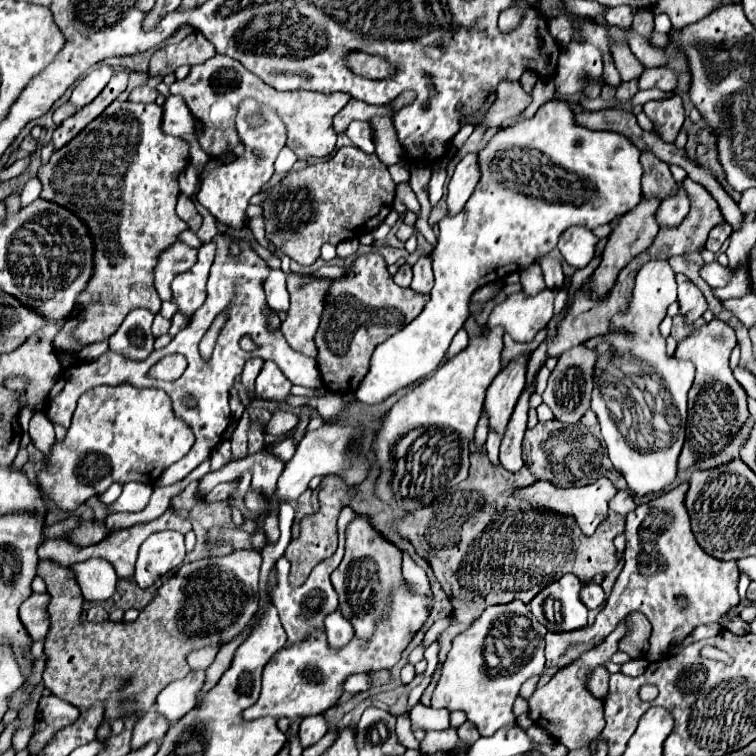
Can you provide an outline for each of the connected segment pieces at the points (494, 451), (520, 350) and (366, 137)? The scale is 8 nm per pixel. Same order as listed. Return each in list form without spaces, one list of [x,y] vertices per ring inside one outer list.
[[[489,430],[489,438],[487,438],[487,456],[493,464],[499,464],[499,444],[501,444],[501,436],[495,434],[495,430]]]
[[[544,327],[536,337],[529,343],[515,342],[507,333],[503,336],[504,347],[502,350],[502,368],[505,368],[513,358],[533,352],[545,339],[546,327]]]
[[[351,122],[345,134],[363,152],[367,152],[367,154],[373,154],[375,152],[375,144],[373,144],[373,136],[371,136],[369,122]]]

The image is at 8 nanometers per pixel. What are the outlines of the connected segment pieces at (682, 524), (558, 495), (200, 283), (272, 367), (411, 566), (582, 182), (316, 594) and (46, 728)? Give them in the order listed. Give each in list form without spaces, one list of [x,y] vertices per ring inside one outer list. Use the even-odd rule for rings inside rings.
[[[683,482],[671,488],[669,492],[659,494],[649,502],[637,506],[625,516],[625,568],[619,574],[607,604],[597,614],[593,626],[585,626],[575,632],[547,634],[545,668],[565,668],[579,654],[597,646],[607,634],[611,634],[621,622],[621,618],[625,618],[629,612],[641,612],[650,620],[652,631],[649,638],[650,647],[646,654],[650,662],[663,658],[673,640],[685,638],[695,626],[701,624],[717,622],[721,624],[721,628],[727,628],[735,636],[749,632],[749,624],[741,622],[739,616],[731,616],[727,624],[723,622],[723,616],[729,614],[741,602],[737,594],[739,568],[735,562],[711,558],[697,544],[691,532],[687,508],[683,504],[687,488],[689,482]],[[679,596],[687,600],[685,606],[677,604]]]
[[[601,478],[601,480],[595,480],[593,484],[587,484],[587,486],[581,486],[581,488],[559,488],[551,482],[537,482],[529,488],[521,488],[517,490],[517,496],[531,502],[531,504],[537,504],[537,506],[545,506],[545,508],[551,508],[551,510],[557,510],[561,514],[569,514],[577,520],[579,528],[583,530],[583,534],[591,536],[595,532],[595,528],[605,520],[607,516],[607,502],[611,500],[611,496],[615,496],[615,486],[607,480],[607,478]]]
[[[215,242],[203,244],[199,248],[199,260],[189,270],[179,274],[171,288],[173,288],[173,302],[179,306],[179,312],[185,316],[191,316],[207,298],[207,276],[211,270],[211,264],[215,260]]]
[[[265,361],[263,370],[259,372],[259,376],[255,380],[255,388],[267,400],[281,404],[283,398],[289,396],[291,382],[283,376],[283,372],[279,372],[279,366],[275,362]]]
[[[403,554],[403,578],[409,580],[409,584],[415,586],[417,590],[429,592],[429,602],[433,602],[433,592],[431,592],[431,586],[429,586],[429,582],[427,582],[427,576],[425,576],[425,572],[409,558],[409,554]]]
[[[559,100],[545,102],[533,118],[499,130],[479,152],[481,178],[469,202],[457,216],[439,220],[439,240],[431,252],[435,286],[429,294],[427,306],[411,324],[375,348],[369,372],[355,392],[357,400],[365,404],[385,402],[387,396],[403,392],[435,372],[443,362],[453,336],[465,324],[469,316],[469,300],[477,288],[497,282],[509,272],[525,270],[537,258],[549,254],[557,246],[559,236],[573,224],[583,224],[593,230],[633,210],[641,202],[643,168],[639,154],[641,152],[623,134],[593,132],[577,126],[569,104]]]
[[[345,508],[345,510],[341,512],[341,516],[339,516],[339,548],[337,548],[337,552],[335,552],[331,558],[319,562],[319,564],[313,568],[313,572],[309,574],[309,578],[305,580],[303,586],[291,588],[291,586],[289,586],[289,580],[287,580],[287,576],[289,576],[289,560],[287,560],[287,558],[279,558],[279,560],[277,560],[277,572],[279,572],[277,576],[279,576],[279,582],[277,582],[275,590],[273,590],[273,604],[275,604],[277,612],[279,612],[279,618],[281,618],[283,628],[285,628],[285,632],[287,632],[287,646],[291,646],[291,644],[295,644],[295,642],[301,642],[301,640],[303,640],[305,636],[309,636],[315,628],[323,626],[325,616],[337,608],[337,594],[335,594],[333,586],[331,586],[329,576],[331,576],[331,572],[339,566],[339,562],[341,562],[341,558],[343,558],[345,530],[347,530],[347,524],[349,524],[351,520],[355,520],[355,516],[357,516],[357,512],[355,512],[353,508]]]
[[[57,696],[41,698],[37,718],[35,718],[37,732],[29,742],[29,750],[31,752],[41,750],[57,730],[73,724],[75,718],[79,718],[79,708],[75,708],[73,704],[59,700]]]

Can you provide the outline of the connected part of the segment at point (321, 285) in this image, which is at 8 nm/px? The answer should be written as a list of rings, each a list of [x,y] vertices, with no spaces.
[[[293,272],[287,276],[287,290],[291,292],[291,308],[281,324],[281,332],[295,352],[315,358],[317,348],[313,336],[319,328],[323,298],[331,280],[315,280],[307,286],[299,286],[301,278],[303,274]]]

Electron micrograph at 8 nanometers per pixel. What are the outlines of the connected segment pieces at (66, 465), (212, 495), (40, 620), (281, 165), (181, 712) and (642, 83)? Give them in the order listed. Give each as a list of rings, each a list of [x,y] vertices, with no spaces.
[[[119,384],[115,388],[93,388],[79,398],[73,422],[63,440],[55,440],[51,452],[45,458],[45,466],[37,474],[37,486],[43,500],[51,500],[63,512],[75,512],[91,496],[105,492],[113,482],[127,484],[131,480],[143,484],[155,484],[165,468],[189,454],[193,446],[191,428],[177,420],[171,410],[171,400],[161,389],[137,388],[131,384]]]
[[[235,480],[235,482],[225,482],[225,484],[219,484],[219,486],[215,486],[203,500],[205,502],[219,502],[219,500],[227,500],[229,498],[229,492],[231,492],[231,488],[235,488],[239,482]]]
[[[32,593],[19,608],[21,622],[31,636],[31,640],[45,640],[49,632],[49,614],[47,614],[47,604],[50,596],[48,593]]]
[[[285,146],[274,163],[275,172],[287,174],[296,161],[297,157],[294,152]]]
[[[191,670],[183,680],[165,686],[157,696],[157,712],[163,714],[169,722],[175,722],[185,716],[195,706],[199,688],[203,688],[203,680],[205,670]]]
[[[647,68],[639,78],[639,88],[667,88],[667,92],[673,92],[677,88],[677,74],[671,68]]]

